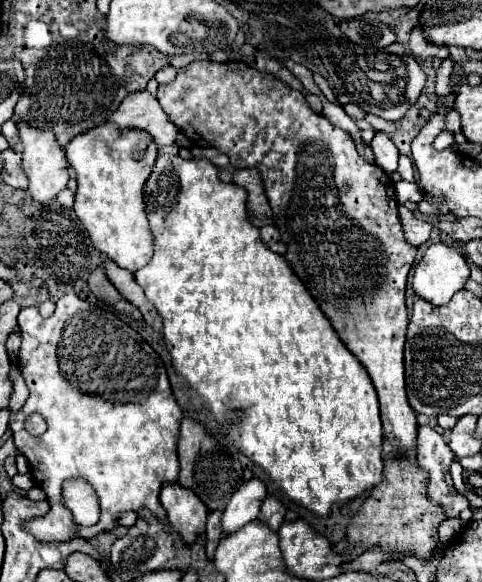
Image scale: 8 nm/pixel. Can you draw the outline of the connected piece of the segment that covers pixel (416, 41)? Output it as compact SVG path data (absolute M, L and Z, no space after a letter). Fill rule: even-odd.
M413 29L409 37L409 51L415 59L445 59L449 57L449 49L433 49L433 45L425 45L425 39L421 37L421 29Z

